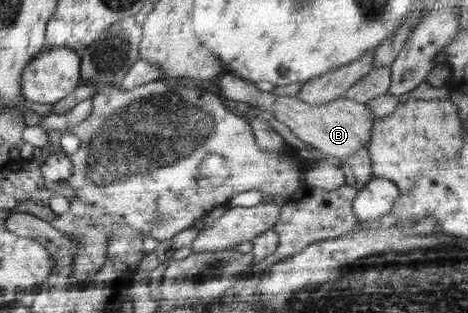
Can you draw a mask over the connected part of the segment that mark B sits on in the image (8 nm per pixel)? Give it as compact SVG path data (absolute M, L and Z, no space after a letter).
M232 72L219 76L219 87L228 101L243 101L261 112L269 111L273 117L287 125L295 137L333 160L347 159L371 143L371 128L377 117L365 104L352 99L343 97L326 104L313 105L301 101L297 96L276 96L273 92L261 91L252 82L243 80Z

